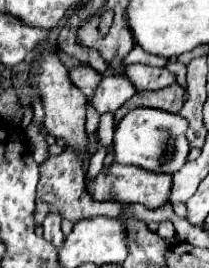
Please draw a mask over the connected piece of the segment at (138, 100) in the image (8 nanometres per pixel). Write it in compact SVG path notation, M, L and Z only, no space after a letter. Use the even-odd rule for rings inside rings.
M179 84L165 86L159 90L141 90L115 112L115 122L119 122L131 108L137 108L137 106L153 106L169 112L179 112L183 102L185 102L185 90Z

